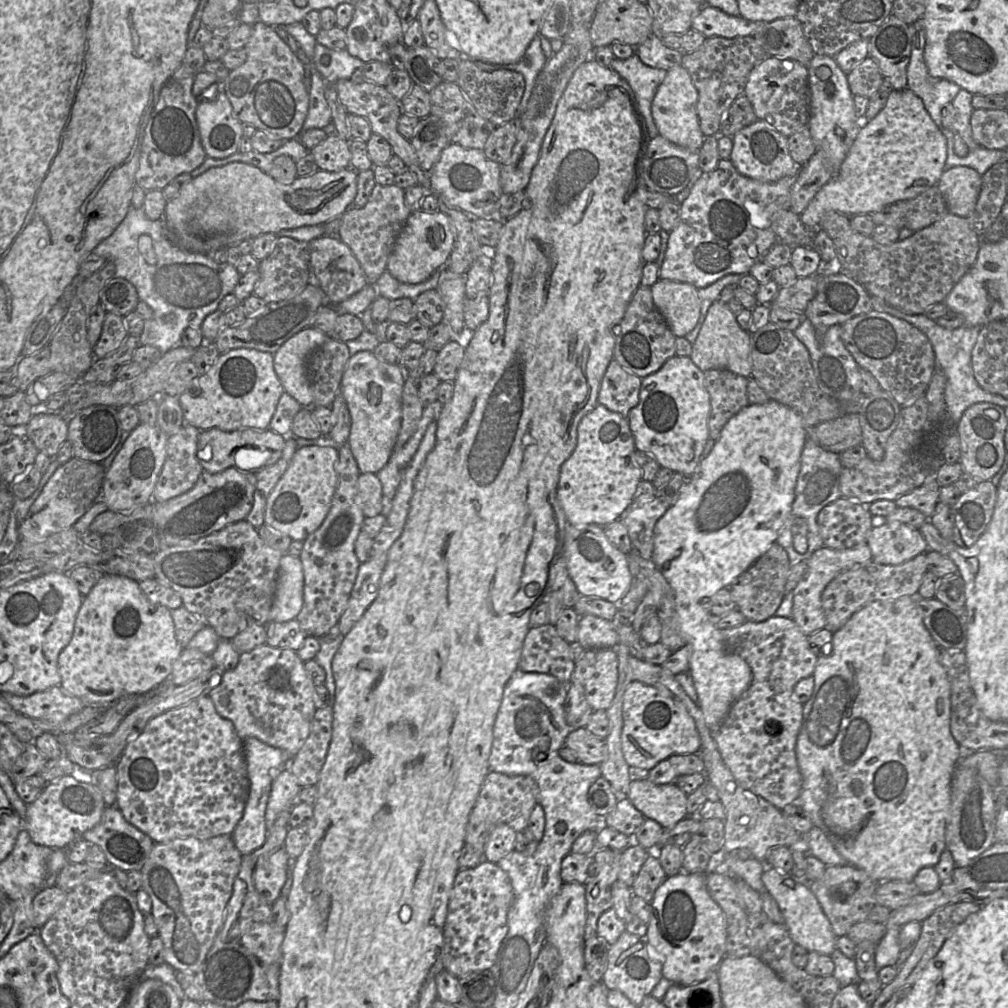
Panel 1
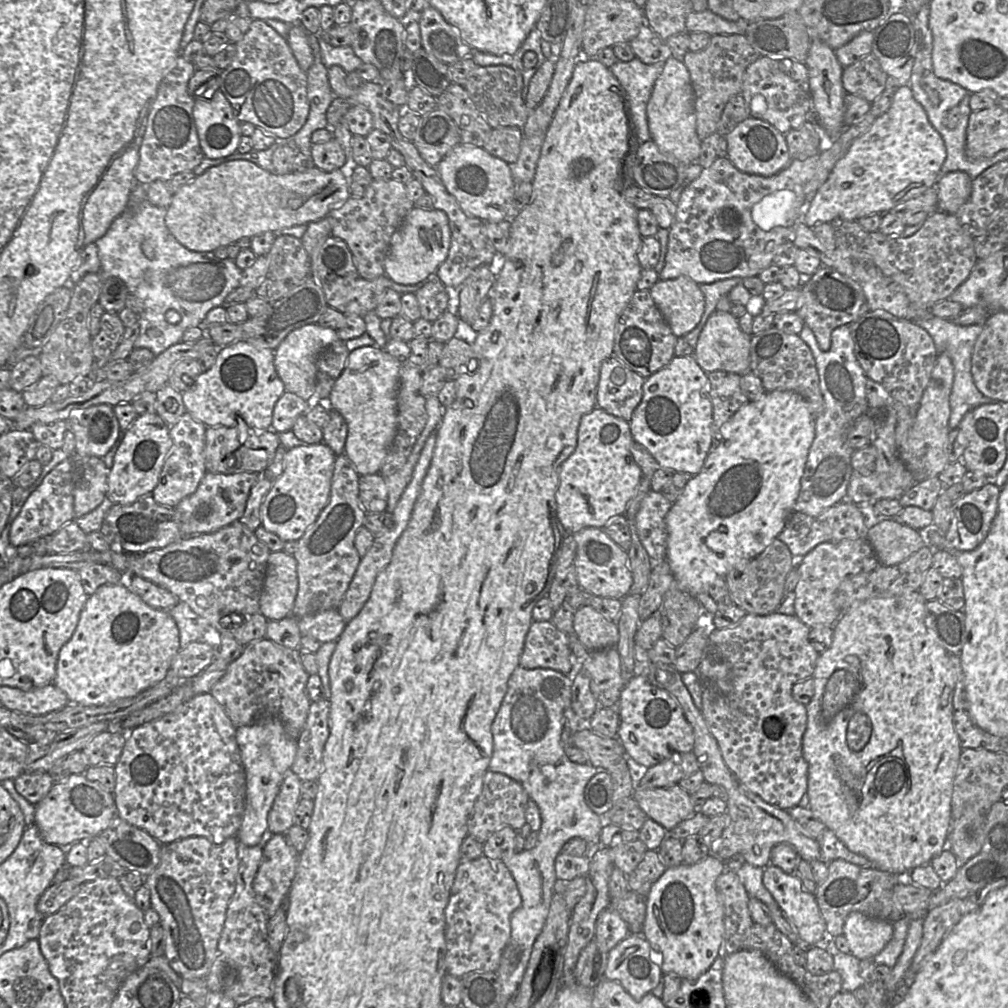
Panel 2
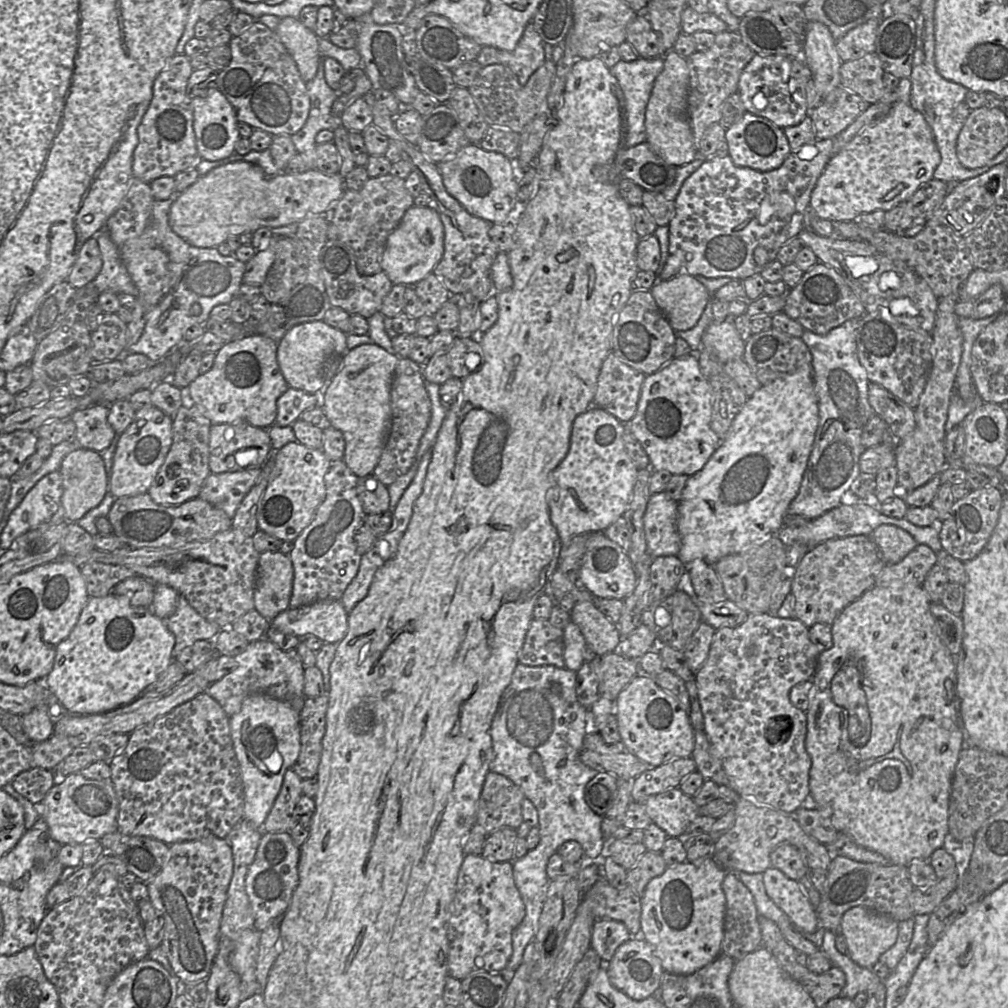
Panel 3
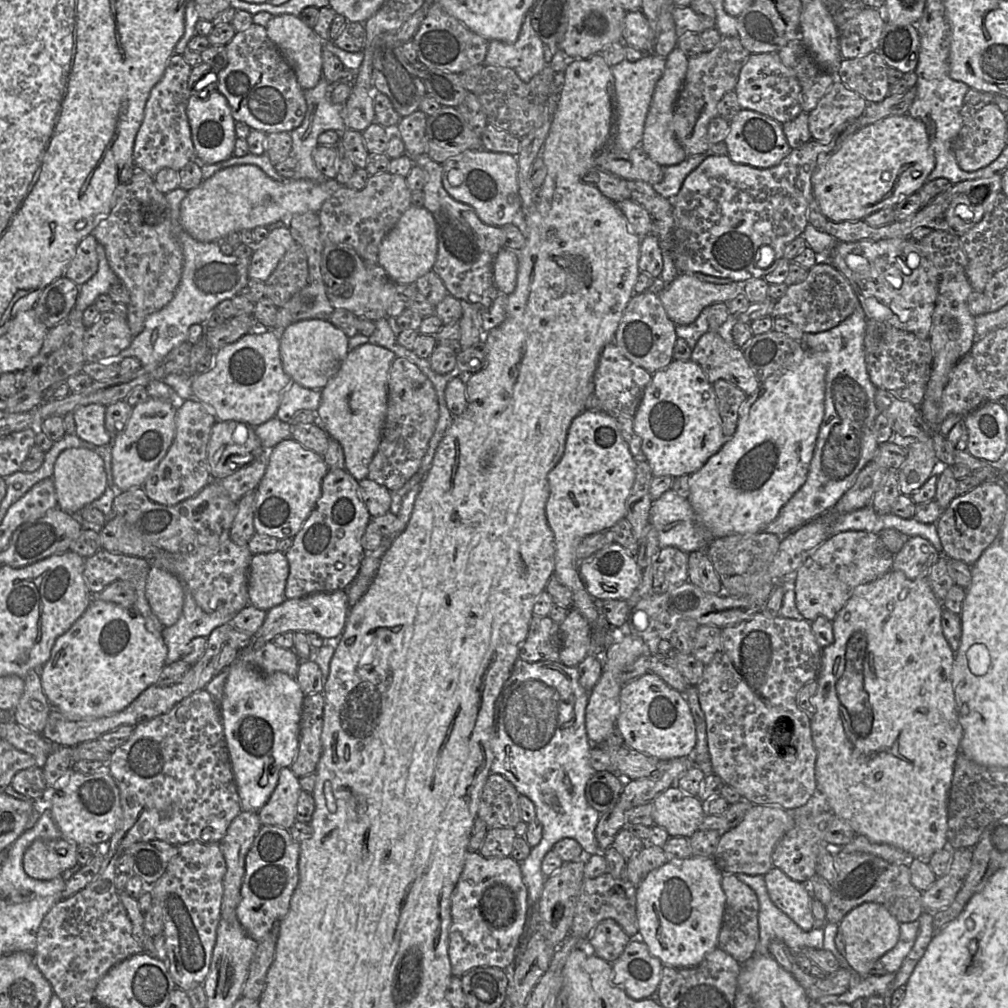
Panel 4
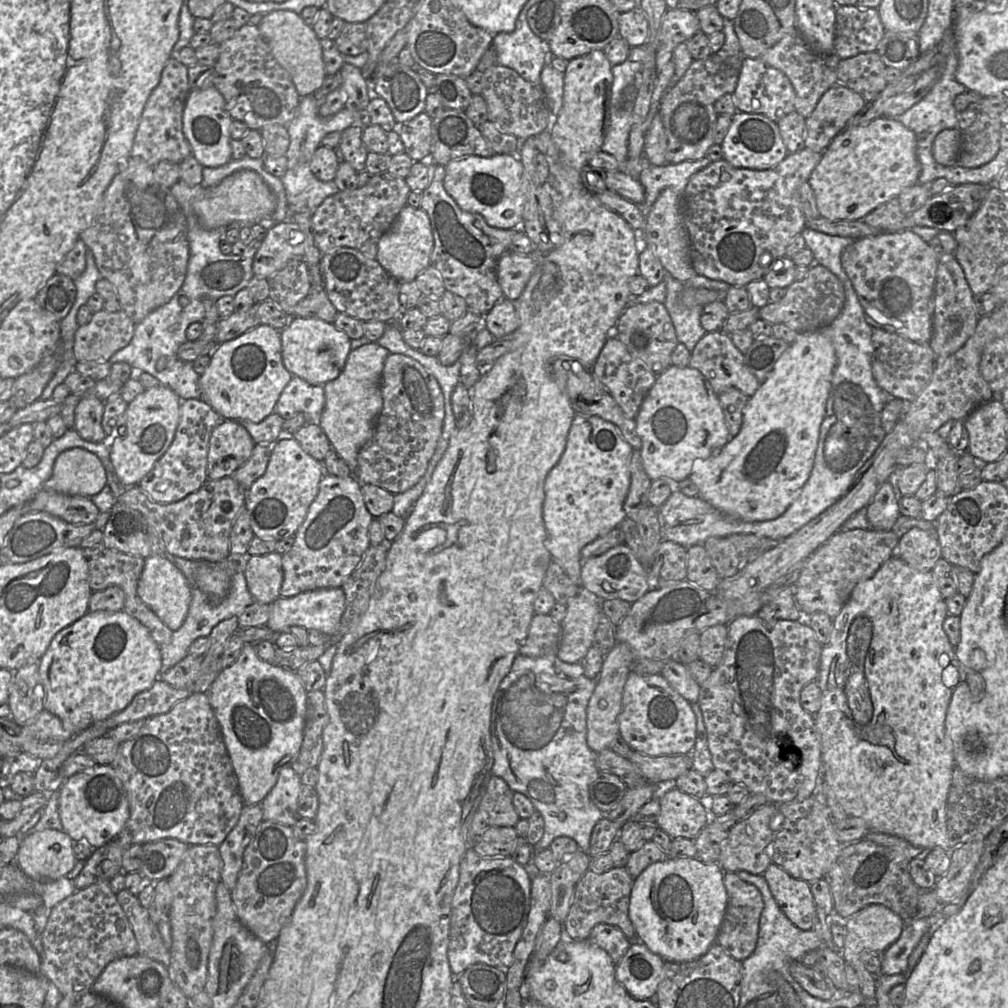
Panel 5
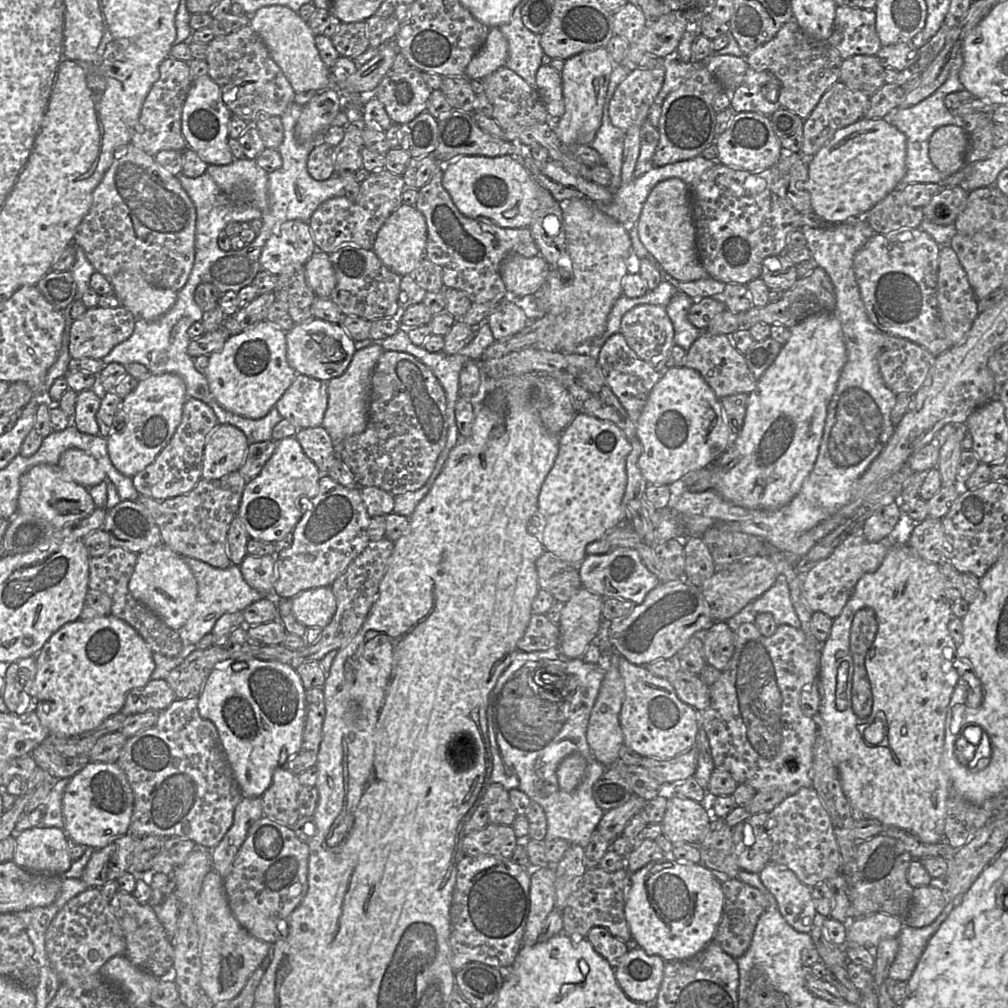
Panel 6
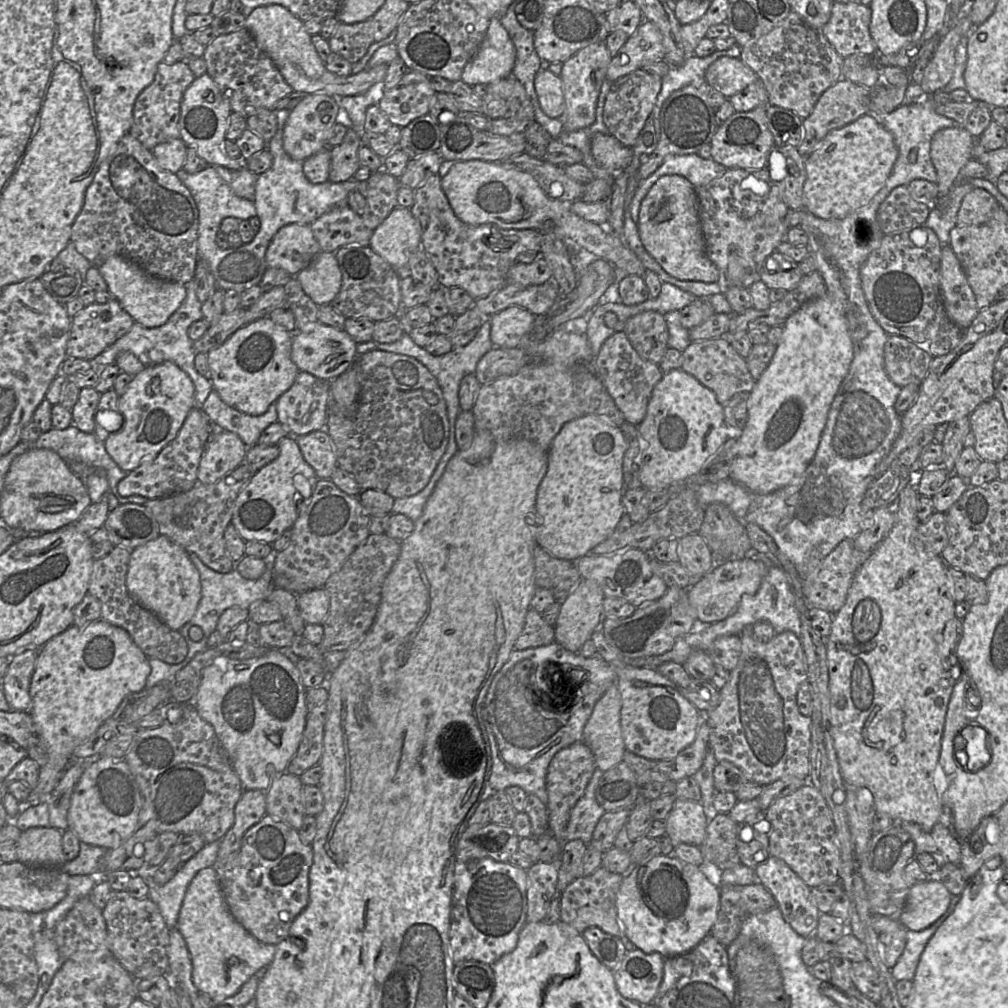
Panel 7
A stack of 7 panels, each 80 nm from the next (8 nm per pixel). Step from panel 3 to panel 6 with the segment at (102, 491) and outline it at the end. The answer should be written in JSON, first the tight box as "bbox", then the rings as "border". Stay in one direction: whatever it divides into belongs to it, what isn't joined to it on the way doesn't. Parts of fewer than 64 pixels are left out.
{"bbox":[58,448,106,489],"border":[[[69,448],[61,454],[58,468],[66,477],[86,489],[106,480],[106,473],[97,460],[77,448]]]}

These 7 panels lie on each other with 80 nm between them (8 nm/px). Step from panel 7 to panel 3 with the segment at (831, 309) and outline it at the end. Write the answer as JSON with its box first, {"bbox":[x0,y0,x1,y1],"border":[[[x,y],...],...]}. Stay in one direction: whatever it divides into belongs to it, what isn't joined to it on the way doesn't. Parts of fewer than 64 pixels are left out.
{"bbox":[677,372,819,566],"border":[[[813,372],[811,374],[794,373],[778,378],[767,385],[762,385],[754,394],[748,397],[741,410],[735,416],[730,429],[716,451],[710,457],[705,466],[696,474],[689,477],[682,492],[681,500],[678,502],[677,530],[681,539],[681,546],[677,557],[686,566],[695,559],[702,559],[708,564],[714,564],[721,558],[748,550],[778,531],[785,525],[785,517],[790,503],[799,492],[808,459],[811,454],[816,431],[819,424],[818,397],[815,391]]]}

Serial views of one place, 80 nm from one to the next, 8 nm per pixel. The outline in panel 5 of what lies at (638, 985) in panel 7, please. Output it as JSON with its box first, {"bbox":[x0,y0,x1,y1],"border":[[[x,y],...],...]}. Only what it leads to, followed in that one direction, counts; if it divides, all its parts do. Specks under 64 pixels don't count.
{"bbox":[615,939,665,1001],"border":[[[638,939],[631,941],[633,943],[630,944],[625,955],[616,964],[615,975],[630,996],[640,1001],[649,1000],[657,991],[665,961],[659,955],[652,953]]]}

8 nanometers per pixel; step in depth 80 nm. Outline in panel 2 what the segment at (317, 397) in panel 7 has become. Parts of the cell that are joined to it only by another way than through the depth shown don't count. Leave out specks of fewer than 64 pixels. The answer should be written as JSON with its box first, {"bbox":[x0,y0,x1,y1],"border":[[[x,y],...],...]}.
{"bbox":[271,391,309,433],"border":[[[285,391],[274,406],[271,429],[276,433],[292,430],[296,419],[305,414],[309,408],[308,401]]]}

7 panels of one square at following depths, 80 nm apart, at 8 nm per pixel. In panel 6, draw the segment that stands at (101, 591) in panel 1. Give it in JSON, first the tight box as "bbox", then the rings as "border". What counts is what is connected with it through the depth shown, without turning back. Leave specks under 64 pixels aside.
{"bbox":[30,614,155,738],"border":[[[111,614],[89,621],[80,619],[55,632],[36,655],[36,677],[30,688],[35,713],[49,736],[71,738],[89,733],[119,713],[127,694],[145,687],[155,669],[153,652],[138,632]]]}

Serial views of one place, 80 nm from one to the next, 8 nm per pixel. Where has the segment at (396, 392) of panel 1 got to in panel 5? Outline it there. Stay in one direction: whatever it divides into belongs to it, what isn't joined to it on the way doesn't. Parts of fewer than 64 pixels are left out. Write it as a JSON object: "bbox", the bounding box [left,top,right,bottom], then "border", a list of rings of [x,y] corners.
{"bbox":[319,342,389,475],"border":[[[376,342],[351,350],[340,375],[323,385],[325,406],[319,417],[319,425],[328,437],[331,447],[345,461],[352,475],[355,475],[358,465],[358,453],[372,439],[383,407],[381,377],[389,354],[386,348]]]}

